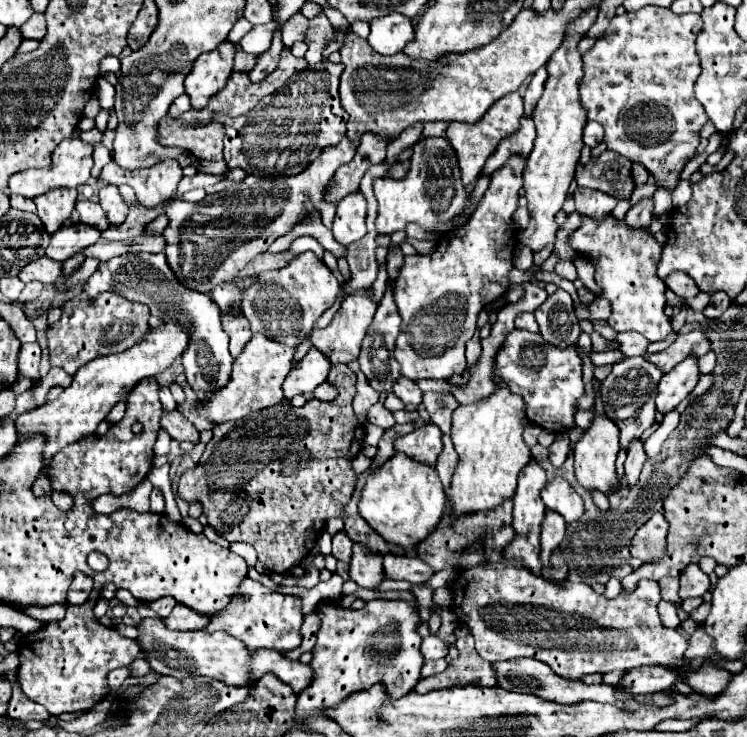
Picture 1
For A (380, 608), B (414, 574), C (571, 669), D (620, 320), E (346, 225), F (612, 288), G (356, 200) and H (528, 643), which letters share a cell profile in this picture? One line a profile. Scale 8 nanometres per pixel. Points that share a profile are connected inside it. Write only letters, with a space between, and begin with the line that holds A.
A
B
C H
D F
E G

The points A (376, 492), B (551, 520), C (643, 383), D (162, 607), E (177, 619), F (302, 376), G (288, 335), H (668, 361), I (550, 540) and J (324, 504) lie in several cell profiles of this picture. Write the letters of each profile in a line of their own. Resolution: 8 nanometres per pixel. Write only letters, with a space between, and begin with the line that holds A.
A
B I
C
D
E
F
G
H
J

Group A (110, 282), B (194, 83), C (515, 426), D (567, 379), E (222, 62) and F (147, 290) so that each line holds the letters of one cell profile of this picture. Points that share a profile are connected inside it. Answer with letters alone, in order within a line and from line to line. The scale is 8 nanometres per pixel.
A F
B E
C
D

